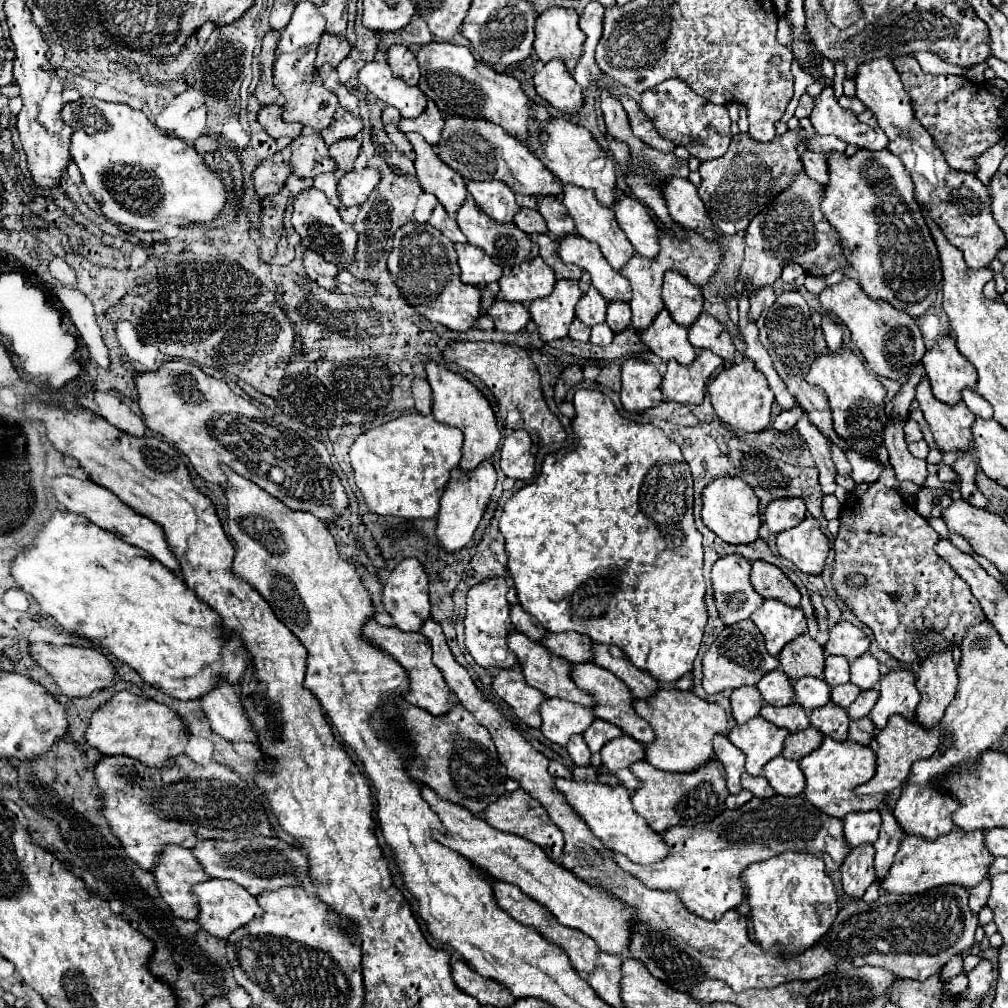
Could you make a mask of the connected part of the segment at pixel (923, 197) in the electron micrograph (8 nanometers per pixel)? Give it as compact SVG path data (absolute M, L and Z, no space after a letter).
M875 59L861 65L855 75L855 87L857 99L873 111L879 127L885 131L889 139L887 149L893 155L897 155L909 171L915 183L915 197L921 203L921 207L941 227L947 241L955 245L959 251L963 251L965 263L971 269L987 267L989 261L995 259L997 251L1005 245L1005 235L991 215L985 185L973 173L955 171L947 165L943 153L933 143L933 137L915 117L909 93L905 93L905 87L891 59Z

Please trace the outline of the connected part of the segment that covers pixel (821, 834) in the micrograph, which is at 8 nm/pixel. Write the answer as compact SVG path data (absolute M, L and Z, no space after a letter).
M773 795L771 799L753 797L749 803L745 803L745 807L725 809L719 817L707 823L697 823L693 827L675 825L663 831L661 837L669 847L669 855L657 863L631 863L625 855L615 851L613 861L623 871L639 879L645 887L675 891L679 901L691 913L717 921L745 899L739 875L755 861L765 861L783 851L807 851L823 859L827 873L839 869L849 853L849 847L845 847L841 823L841 819L817 811L803 795Z

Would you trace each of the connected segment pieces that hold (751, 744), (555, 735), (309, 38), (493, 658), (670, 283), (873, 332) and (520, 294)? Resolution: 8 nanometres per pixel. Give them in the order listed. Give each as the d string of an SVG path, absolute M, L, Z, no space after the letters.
M761 717L749 719L743 725L735 725L729 731L729 739L733 741L733 745L747 755L745 771L749 775L763 775L763 765L769 759L781 755L787 735L789 731L775 727Z
M545 699L539 707L541 711L541 733L557 745L567 745L569 737L575 733L583 733L593 717L589 707L563 701L563 699Z
M297 3L289 25L281 31L277 53L291 53L299 47L307 47L317 43L317 39L325 31L325 19L321 19L317 7L311 3Z
M491 577L483 579L481 583L473 585L467 593L467 613L465 613L465 647L481 667L515 667L517 657L507 647L507 633L513 629L509 623L509 603L505 599L509 585L505 577Z
M665 271L661 297L673 321L677 321L679 325L689 327L697 319L697 315L703 311L701 289L689 283L677 271Z
M843 277L843 281L837 285L825 287L825 291L819 295L819 305L825 313L841 319L841 323L851 331L853 345L861 351L875 375L899 379L913 367L917 367L927 351L917 321L909 313L895 309L887 301L871 299L869 295L865 295L865 291L861 291L861 285L857 281L851 281L849 277Z
M541 257L529 259L499 279L499 295L505 301L533 301L551 295L555 287L553 269Z

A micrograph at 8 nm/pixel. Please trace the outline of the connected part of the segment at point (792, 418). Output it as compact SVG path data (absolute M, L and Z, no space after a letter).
M781 411L781 413L775 417L773 427L775 427L777 431L787 431L787 429L791 429L791 427L797 423L799 417L801 417L801 411Z

